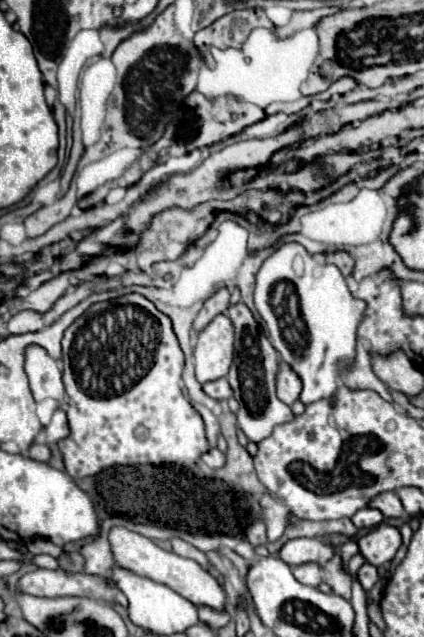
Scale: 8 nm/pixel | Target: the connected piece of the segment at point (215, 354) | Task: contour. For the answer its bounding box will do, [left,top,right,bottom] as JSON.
[194,315,234,383]

